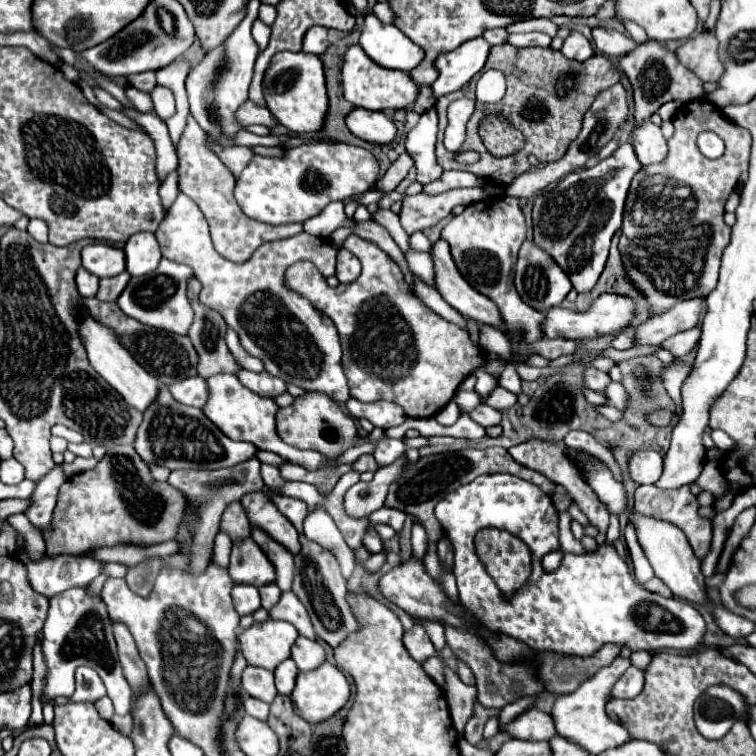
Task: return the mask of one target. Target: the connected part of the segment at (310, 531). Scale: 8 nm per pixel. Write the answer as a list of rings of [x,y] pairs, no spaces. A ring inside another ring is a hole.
[[[314,511],[306,517],[304,521],[304,535],[312,541],[316,541],[318,545],[326,547],[326,551],[330,551],[338,565],[340,565],[340,571],[342,571],[342,577],[344,581],[350,579],[354,567],[356,567],[356,561],[354,561],[354,553],[352,549],[344,543],[340,531],[336,529],[332,517],[324,511]]]

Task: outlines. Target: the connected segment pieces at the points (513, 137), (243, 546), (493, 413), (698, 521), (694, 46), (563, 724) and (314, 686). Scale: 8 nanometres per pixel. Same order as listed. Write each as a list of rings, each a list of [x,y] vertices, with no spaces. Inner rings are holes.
[[[490,115],[480,123],[480,135],[486,149],[496,157],[514,155],[524,145],[524,135],[508,119],[498,115]]]
[[[252,537],[232,541],[232,565],[228,567],[228,573],[234,583],[244,583],[244,579],[248,579],[248,585],[254,587],[268,585],[276,579],[274,565]]]
[[[486,403],[478,405],[468,415],[470,415],[472,421],[476,421],[482,427],[492,427],[492,425],[498,425],[500,423],[500,413],[496,409],[492,409],[490,405],[486,405]]]
[[[640,485],[636,489],[634,495],[634,509],[638,513],[644,513],[648,517],[656,517],[656,519],[664,519],[668,523],[674,523],[676,527],[680,527],[684,531],[684,535],[688,537],[694,553],[698,559],[704,559],[706,553],[710,551],[710,541],[712,541],[712,521],[704,519],[698,515],[698,501],[696,497],[690,493],[690,487],[684,485],[680,489],[656,489],[654,485]]]
[[[698,33],[676,49],[676,57],[703,82],[717,82],[724,75],[724,63],[718,57],[718,39],[714,33]]]
[[[616,657],[610,665],[602,667],[592,677],[588,677],[574,693],[558,697],[558,701],[554,703],[554,709],[552,709],[552,717],[554,717],[554,723],[556,723],[558,735],[568,737],[570,741],[578,741],[578,745],[584,745],[584,749],[588,749],[592,755],[598,755],[598,753],[602,753],[606,749],[620,747],[620,745],[632,741],[632,735],[628,733],[628,729],[622,723],[610,719],[606,715],[606,709],[604,709],[606,699],[608,699],[608,695],[612,691],[612,685],[618,681],[618,677],[628,667],[630,667],[628,659]]]
[[[328,661],[322,663],[318,669],[312,669],[312,671],[304,671],[304,673],[298,673],[298,679],[296,679],[296,687],[292,691],[292,701],[300,713],[302,719],[306,719],[308,723],[320,723],[328,717],[332,717],[334,713],[338,713],[350,699],[350,683],[348,679],[344,677],[344,673],[330,665]]]

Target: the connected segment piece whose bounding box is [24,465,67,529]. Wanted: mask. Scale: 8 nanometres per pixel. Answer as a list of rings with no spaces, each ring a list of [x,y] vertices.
[[[55,465],[52,471],[48,471],[42,479],[36,481],[36,489],[30,497],[30,507],[24,511],[24,515],[30,519],[32,525],[46,529],[50,519],[52,519],[52,511],[57,502],[59,489],[67,479],[60,465]]]

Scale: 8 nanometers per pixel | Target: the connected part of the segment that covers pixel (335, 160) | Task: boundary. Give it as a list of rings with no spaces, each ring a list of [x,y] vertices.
[[[306,143],[294,149],[288,149],[286,155],[280,159],[256,155],[248,163],[248,167],[240,173],[236,189],[234,189],[234,197],[240,209],[256,221],[270,223],[270,225],[284,225],[284,223],[296,223],[296,221],[302,223],[318,215],[320,209],[324,209],[332,201],[348,201],[350,197],[356,197],[368,191],[377,181],[378,175],[379,165],[376,158],[362,147],[348,145],[348,143]]]

